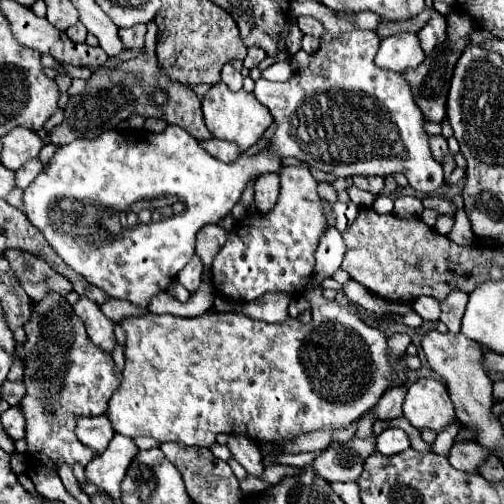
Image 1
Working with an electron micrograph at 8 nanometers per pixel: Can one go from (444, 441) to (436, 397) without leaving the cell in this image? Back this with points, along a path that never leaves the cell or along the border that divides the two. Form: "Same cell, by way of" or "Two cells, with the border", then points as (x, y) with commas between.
Two cells, with the border (436, 435), (439, 435), (439, 433), (441, 433), (443, 429), (446, 426), (450, 425), (453, 421), (458, 420)

